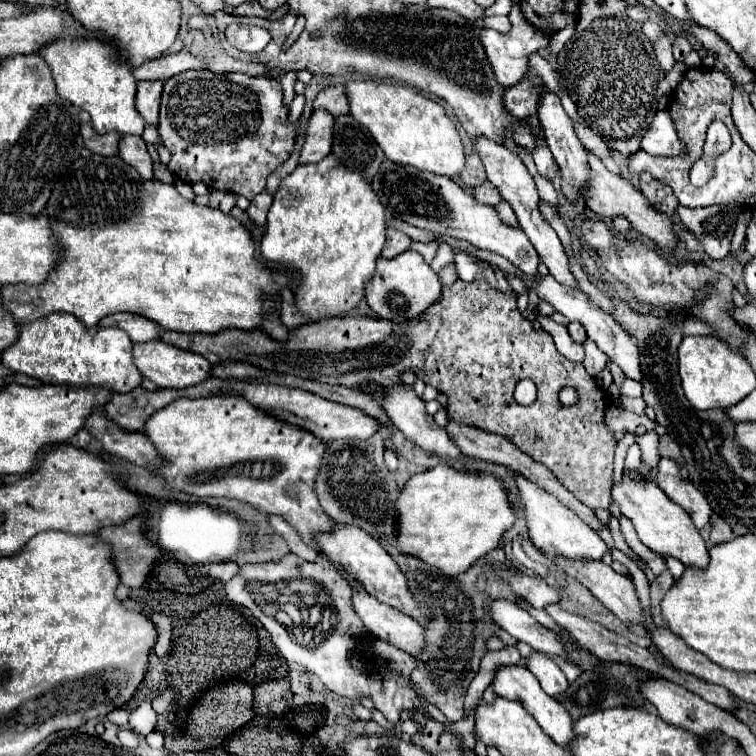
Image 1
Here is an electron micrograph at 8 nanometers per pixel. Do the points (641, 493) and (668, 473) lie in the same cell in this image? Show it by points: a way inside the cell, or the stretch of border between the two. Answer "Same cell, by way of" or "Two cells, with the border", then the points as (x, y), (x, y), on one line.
Two cells, with the border (655, 479), (659, 488), (675, 504), (678, 504), (689, 513), (693, 524), (699, 529)

